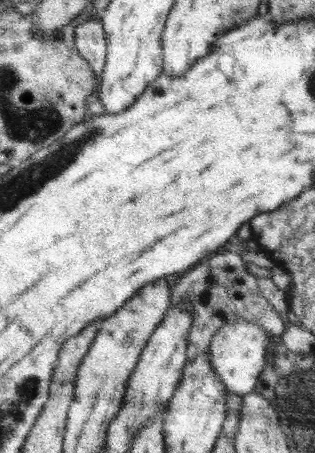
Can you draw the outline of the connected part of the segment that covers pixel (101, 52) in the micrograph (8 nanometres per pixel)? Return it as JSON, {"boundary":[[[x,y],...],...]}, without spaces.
{"boundary":[[[89,19],[88,22],[75,27],[75,49],[88,62],[97,77],[103,72],[107,43],[104,27],[99,19]]]}

